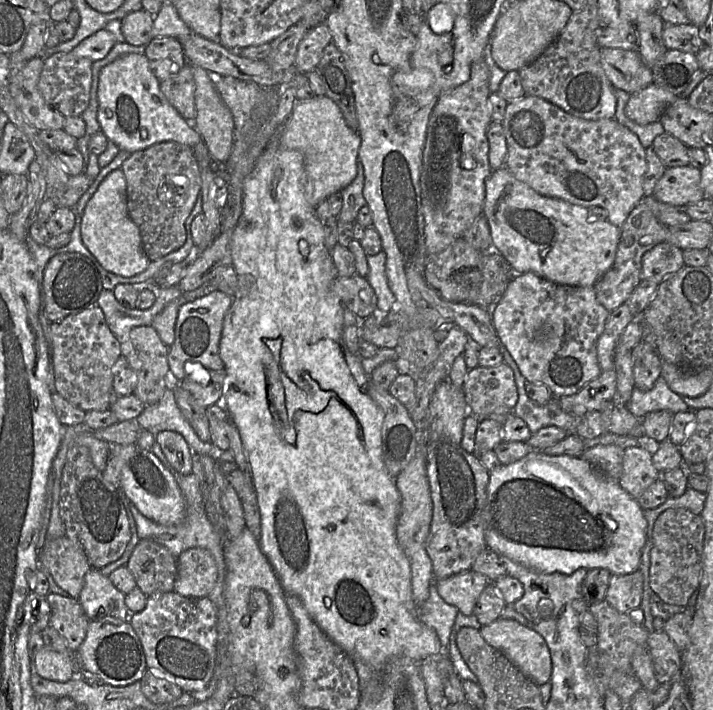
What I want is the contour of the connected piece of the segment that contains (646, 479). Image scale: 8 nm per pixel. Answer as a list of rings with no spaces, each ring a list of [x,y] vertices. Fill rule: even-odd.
[[[644,447],[625,448],[622,466],[618,484],[636,500],[661,477],[653,464],[652,454]]]

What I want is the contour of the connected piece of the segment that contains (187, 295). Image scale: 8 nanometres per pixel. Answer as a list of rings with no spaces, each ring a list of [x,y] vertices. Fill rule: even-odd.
[[[206,282],[193,291],[182,293],[180,297],[168,303],[165,308],[154,317],[151,326],[157,331],[166,346],[170,347],[174,342],[175,324],[179,308],[183,304],[203,297],[213,291],[216,291],[215,286]]]

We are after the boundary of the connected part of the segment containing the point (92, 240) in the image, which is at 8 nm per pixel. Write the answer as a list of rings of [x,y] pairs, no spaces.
[[[121,168],[106,175],[87,202],[81,219],[81,238],[102,267],[113,274],[132,277],[148,267],[150,260],[143,249],[139,228],[128,213],[127,184]]]

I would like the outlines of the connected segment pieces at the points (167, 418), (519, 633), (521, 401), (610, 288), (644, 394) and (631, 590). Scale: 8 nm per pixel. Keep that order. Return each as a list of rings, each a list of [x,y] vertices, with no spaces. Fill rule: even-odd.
[[[169,385],[162,398],[153,405],[148,405],[142,411],[142,413],[136,418],[137,422],[141,426],[142,429],[150,431],[155,437],[161,431],[175,431],[183,436],[191,449],[194,449],[198,454],[208,455],[212,457],[215,461],[219,458],[219,456],[223,453],[222,450],[216,448],[211,442],[203,442],[199,436],[196,434],[195,430],[192,428],[190,423],[182,414],[179,409],[175,396],[174,390]]]
[[[498,618],[491,624],[482,626],[480,633],[490,646],[503,653],[536,685],[541,686],[550,681],[552,673],[551,656],[546,641],[539,633],[515,620],[503,618]]]
[[[504,346],[501,347],[501,353],[503,363],[507,364],[513,371],[517,386],[518,400],[513,413],[525,421],[531,433],[536,433],[541,428],[548,426],[556,426],[568,433],[575,433],[577,418],[563,411],[559,405],[558,398],[554,396],[544,405],[534,403],[526,393],[526,379]]]
[[[652,195],[645,196],[629,213],[620,228],[620,238],[616,256],[611,268],[596,282],[594,290],[597,301],[609,312],[621,306],[642,281],[642,257],[657,244],[665,242],[667,229],[655,216],[656,200]]]
[[[662,375],[650,390],[643,391],[634,387],[625,406],[640,421],[648,413],[654,411],[667,410],[676,414],[677,412],[690,410],[682,397],[669,388]]]
[[[640,569],[630,574],[612,574],[604,600],[617,611],[628,613],[641,605],[643,584]]]

